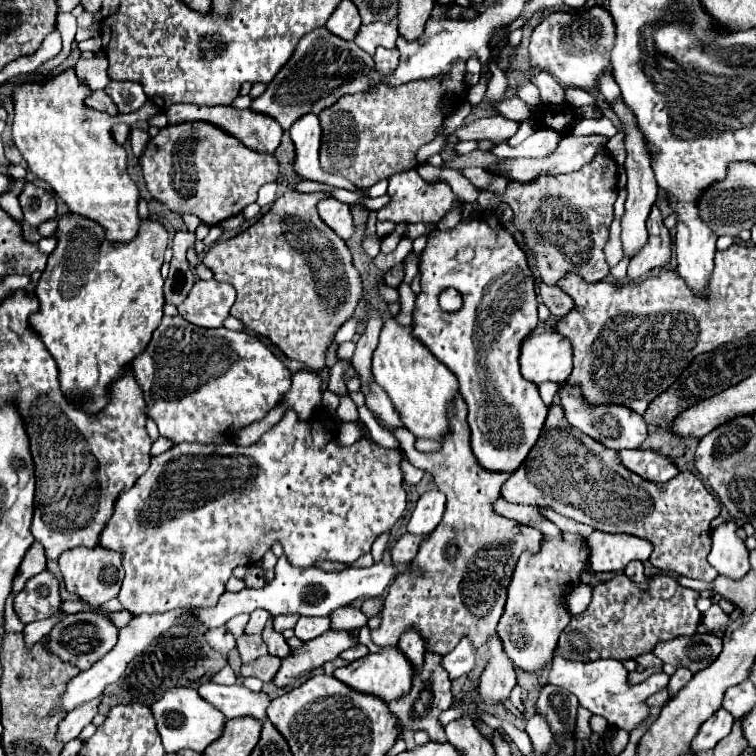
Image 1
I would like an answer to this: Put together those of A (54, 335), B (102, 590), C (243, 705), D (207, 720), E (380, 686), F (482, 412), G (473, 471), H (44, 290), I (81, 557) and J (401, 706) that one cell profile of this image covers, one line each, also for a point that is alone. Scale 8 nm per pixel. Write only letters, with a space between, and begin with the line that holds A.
A H
B I
C
D
E
F
G
J

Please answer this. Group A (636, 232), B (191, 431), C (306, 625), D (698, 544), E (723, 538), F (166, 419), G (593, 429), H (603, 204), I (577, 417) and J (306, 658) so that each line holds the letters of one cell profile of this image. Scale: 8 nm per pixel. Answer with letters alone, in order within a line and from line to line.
A
B F
C
D
E
G I
H
J

